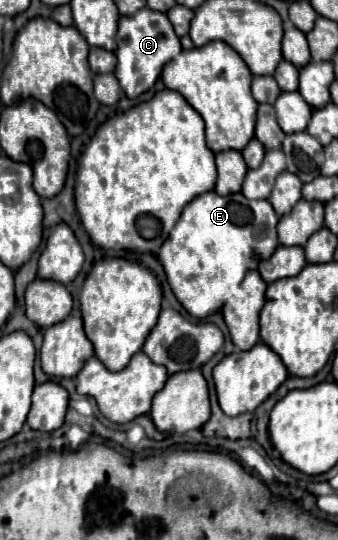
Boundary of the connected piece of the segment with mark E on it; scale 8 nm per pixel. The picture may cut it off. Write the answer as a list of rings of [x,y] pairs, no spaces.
[[[206,192],[194,198],[188,206],[184,206],[180,220],[176,222],[176,226],[172,228],[172,234],[164,240],[158,252],[158,260],[164,266],[164,272],[174,296],[190,316],[202,320],[214,312],[222,314],[222,306],[242,290],[240,284],[246,272],[256,268],[252,260],[252,252],[258,252],[260,258],[270,258],[278,248],[276,224],[278,224],[278,216],[272,210],[272,204],[268,200],[248,200],[242,194],[218,196],[216,192]]]

